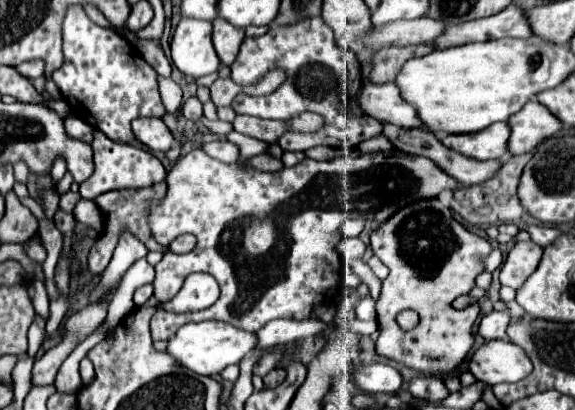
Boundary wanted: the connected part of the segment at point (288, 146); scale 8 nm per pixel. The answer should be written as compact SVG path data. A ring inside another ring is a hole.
M308 17L294 25L270 25L268 31L260 37L246 37L242 41L240 53L236 61L230 65L232 81L238 85L248 85L260 81L266 71L274 67L282 67L288 73L286 83L282 83L274 93L266 97L250 97L246 93L238 93L232 101L232 109L242 115L254 115L260 119L294 119L304 111L318 113L326 119L326 123L314 133L290 133L286 131L278 143L284 151L306 151L316 145L350 145L356 147L362 139L372 139L382 133L380 121L370 121L370 117L352 109L344 111L338 105L338 97L346 91L358 91L360 87L360 73L350 73L348 65L344 63L342 49L338 49L335 40L341 35L336 35L322 17ZM358 117L360 121L354 121Z

